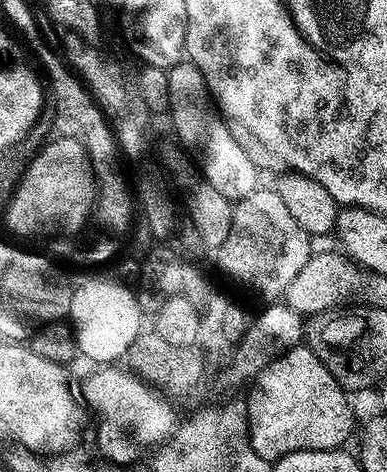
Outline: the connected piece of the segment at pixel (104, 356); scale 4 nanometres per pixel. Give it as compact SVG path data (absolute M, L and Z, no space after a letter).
M94 277L83 285L73 286L68 321L83 358L86 356L90 361L102 361L98 363L114 363L117 357L118 360L125 358L128 347L132 347L139 333L143 332L144 310L138 304L135 290L131 286L102 277Z

